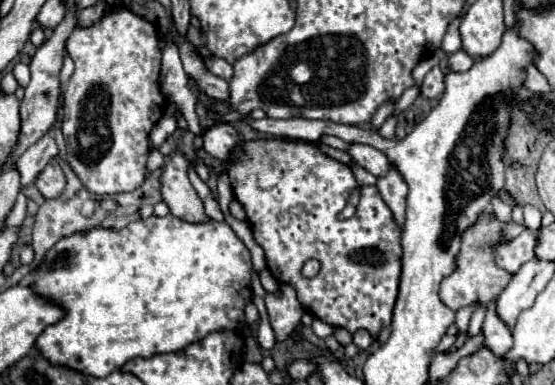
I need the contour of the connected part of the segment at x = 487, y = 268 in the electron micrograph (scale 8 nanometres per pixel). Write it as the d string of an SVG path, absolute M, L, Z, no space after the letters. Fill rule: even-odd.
M483 213L479 217L479 221L461 235L461 239L463 239L463 243L461 243L461 251L457 255L457 271L453 275L449 275L447 279L443 279L441 291L439 291L441 301L449 309L453 309L453 311L457 311L457 309L461 309L465 305L477 303L477 301L479 301L479 305L487 305L511 281L511 273L499 269L493 263L491 249L493 249L495 243L503 241L503 237L501 237L501 223L497 219L491 219L489 213Z

